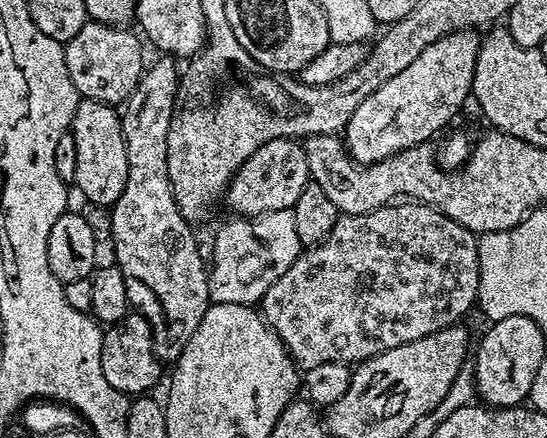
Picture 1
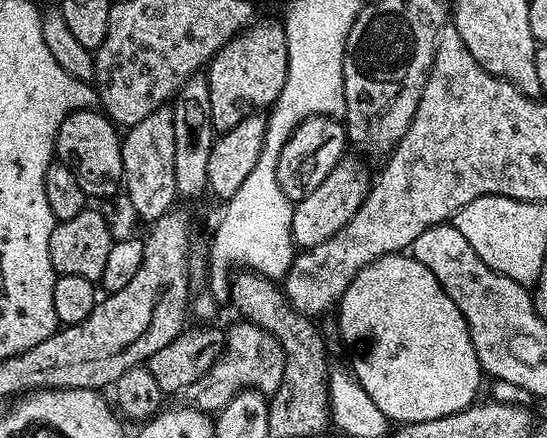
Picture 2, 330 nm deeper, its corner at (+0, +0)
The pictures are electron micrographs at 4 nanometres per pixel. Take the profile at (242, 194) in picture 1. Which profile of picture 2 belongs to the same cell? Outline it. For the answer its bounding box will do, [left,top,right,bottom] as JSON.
[276,116,346,202]

